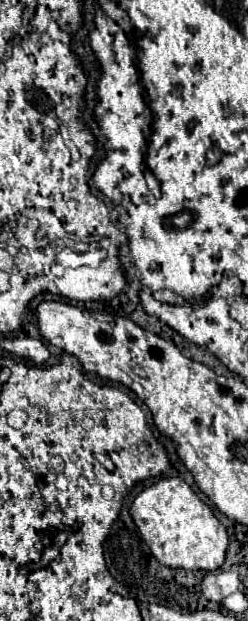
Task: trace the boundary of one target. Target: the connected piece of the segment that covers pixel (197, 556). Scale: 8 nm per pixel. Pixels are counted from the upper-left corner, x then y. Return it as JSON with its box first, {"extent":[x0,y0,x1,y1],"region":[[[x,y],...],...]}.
{"extent":[130,478,228,570],"region":[[[162,478],[150,484],[132,500],[130,514],[160,564],[184,570],[216,570],[222,566],[228,548],[226,528],[184,480]]]}

